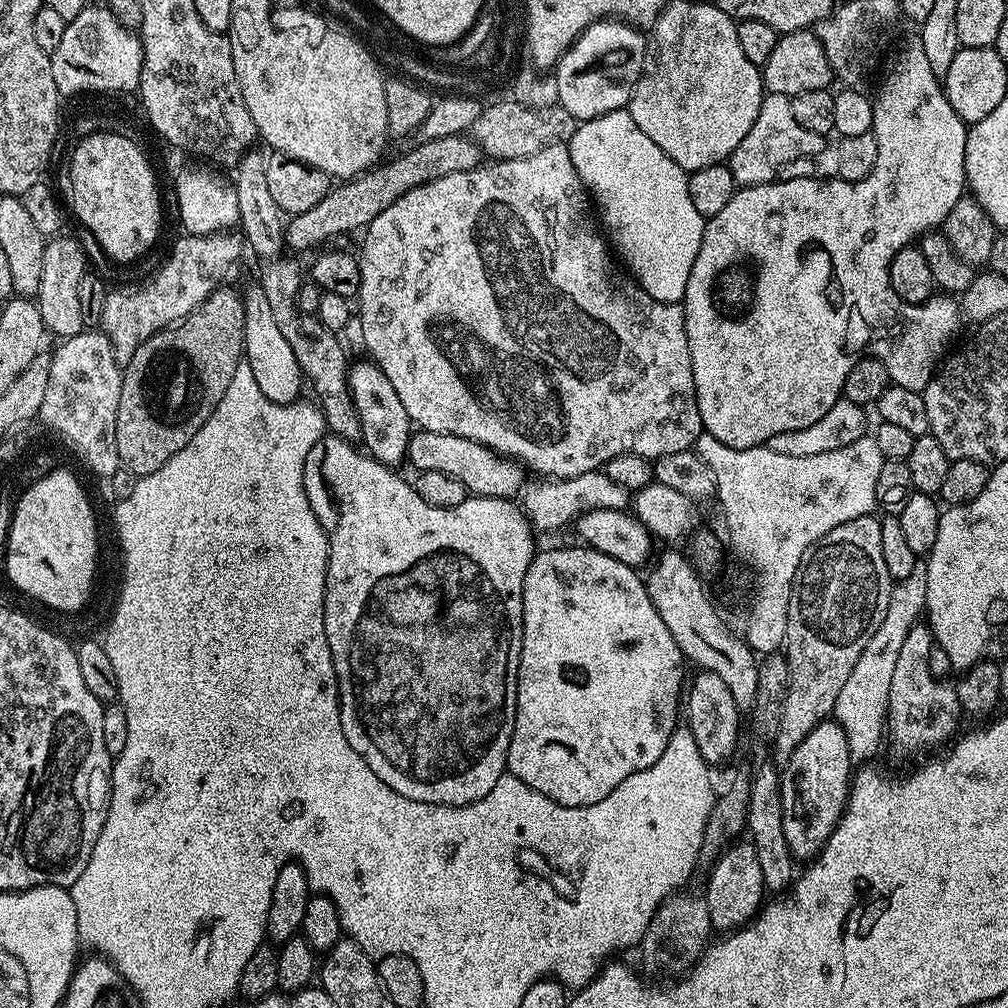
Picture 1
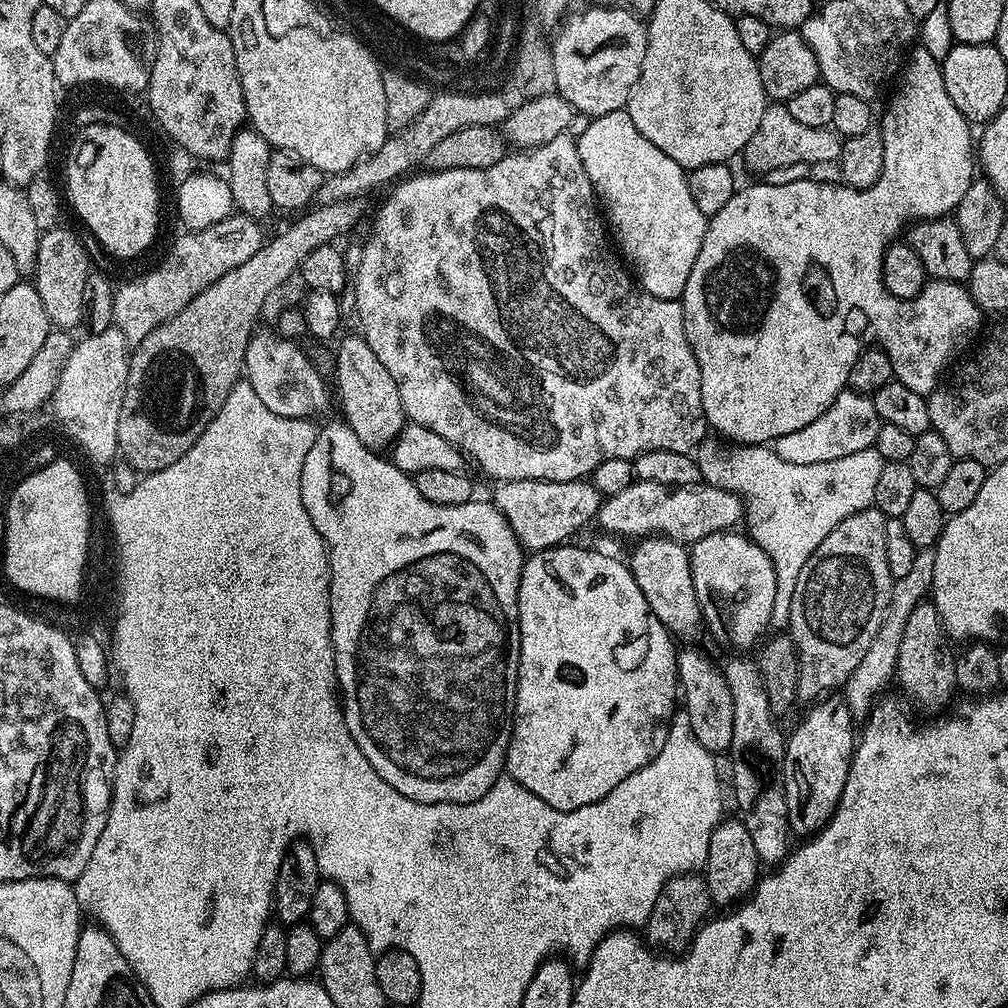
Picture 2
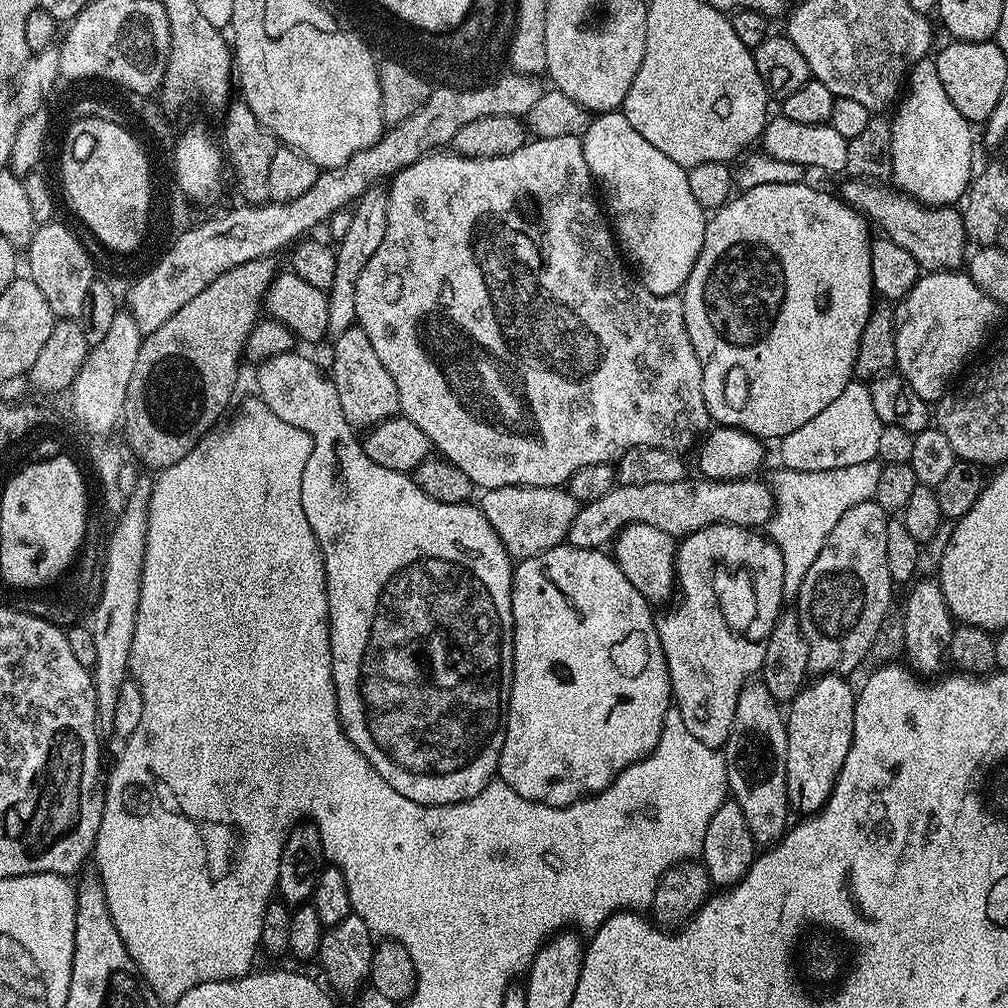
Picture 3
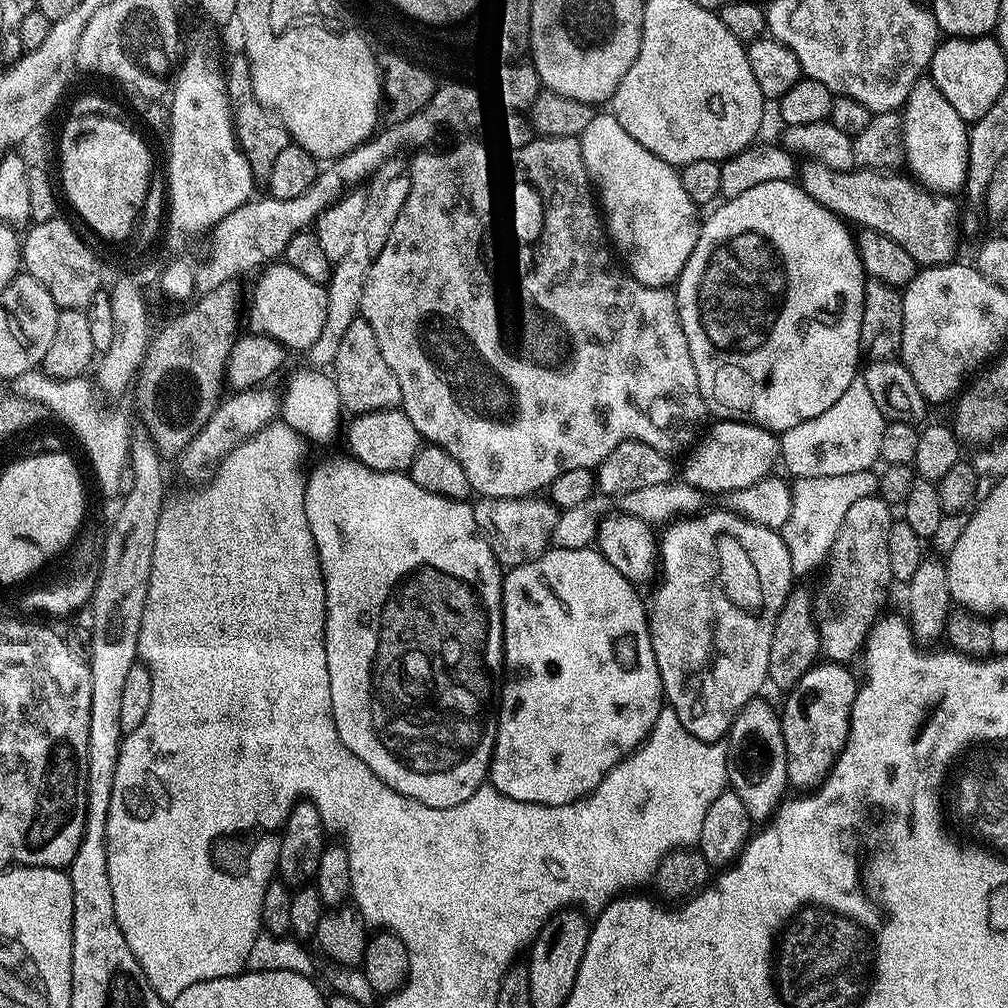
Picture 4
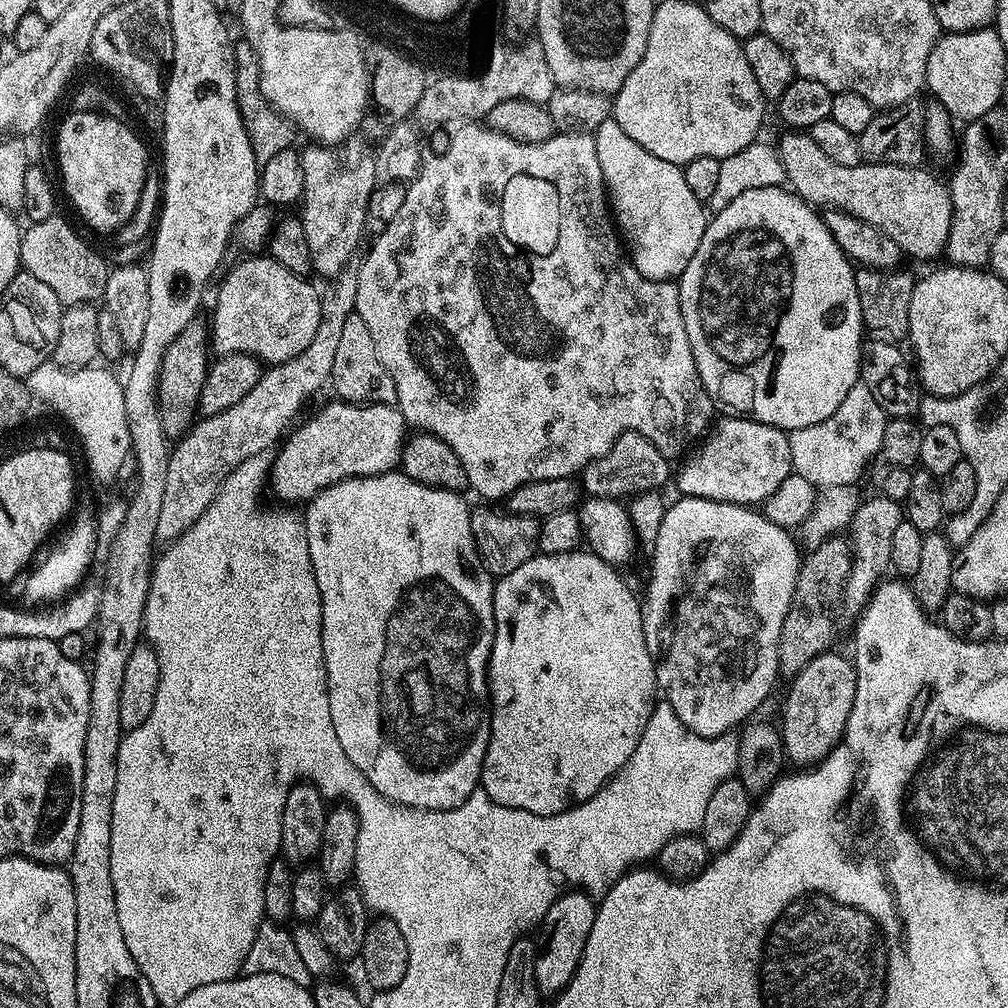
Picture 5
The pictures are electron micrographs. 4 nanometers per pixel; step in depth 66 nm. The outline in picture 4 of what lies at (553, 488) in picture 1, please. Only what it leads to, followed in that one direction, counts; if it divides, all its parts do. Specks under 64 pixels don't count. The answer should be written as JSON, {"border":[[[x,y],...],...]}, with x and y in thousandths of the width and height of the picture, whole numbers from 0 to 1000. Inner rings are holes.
{"border":[[[531,491],[506,494],[478,492],[468,500],[470,518],[476,526],[476,531],[483,536],[492,557],[501,564],[507,565],[516,560],[532,556],[545,543],[554,504],[543,495],[532,495],[536,494]]]}

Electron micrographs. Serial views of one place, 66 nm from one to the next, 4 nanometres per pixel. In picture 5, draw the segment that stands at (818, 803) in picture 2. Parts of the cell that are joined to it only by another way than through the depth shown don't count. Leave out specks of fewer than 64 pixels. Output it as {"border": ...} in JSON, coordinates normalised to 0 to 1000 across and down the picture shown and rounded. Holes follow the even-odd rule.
{"border":[[[820,645],[808,653],[795,667],[785,672],[782,691],[778,694],[778,707],[774,710],[772,725],[777,735],[777,749],[786,753],[790,760],[809,760],[819,753],[827,740],[837,730],[843,704],[847,704],[847,685],[849,684],[849,665],[840,650],[832,651],[828,645]]]}

